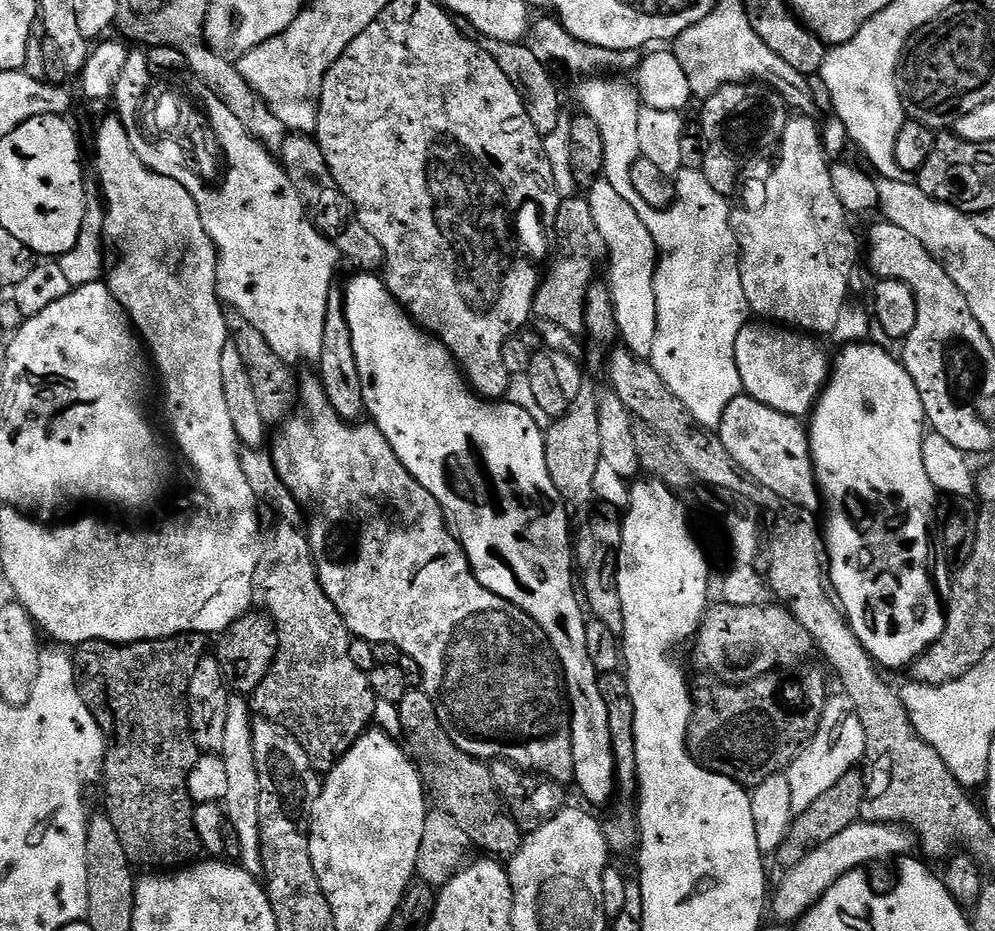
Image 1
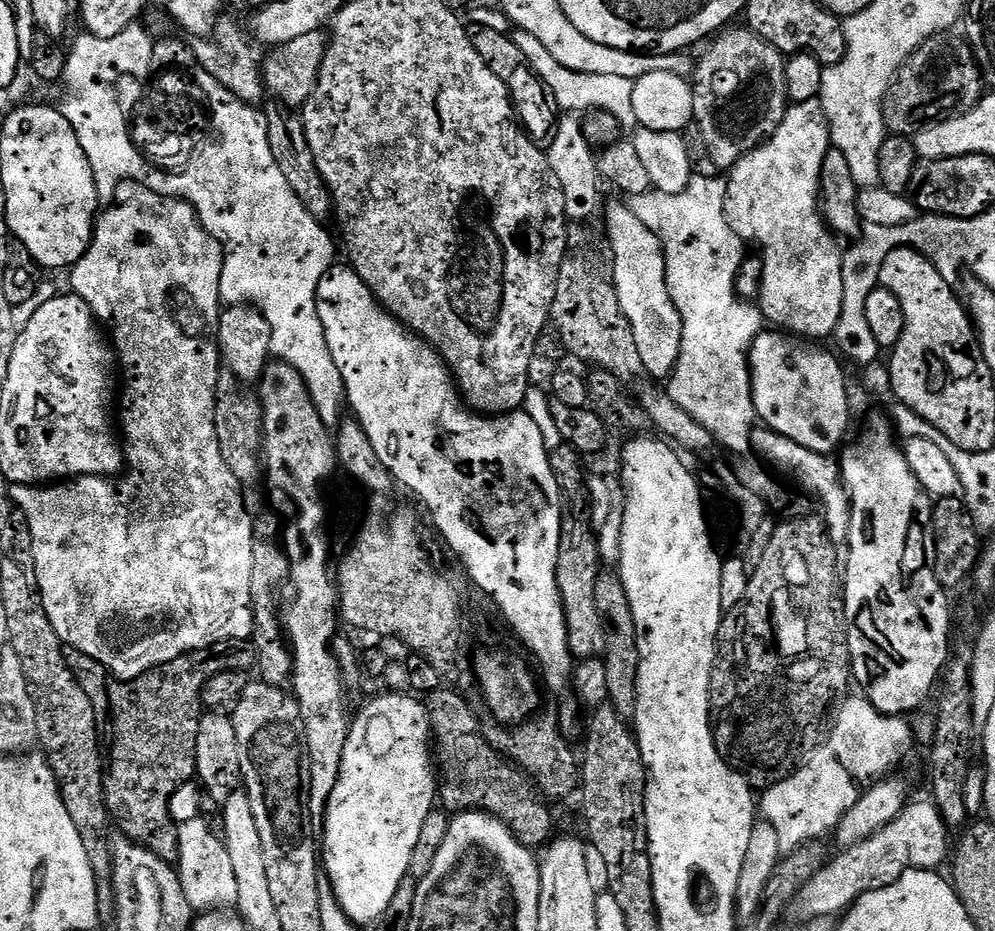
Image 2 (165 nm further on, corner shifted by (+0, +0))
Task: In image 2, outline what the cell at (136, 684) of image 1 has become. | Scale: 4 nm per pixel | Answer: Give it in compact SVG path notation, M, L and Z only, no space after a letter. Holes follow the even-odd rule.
M251 639L223 640L205 648L182 654L165 664L157 664L133 680L118 680L94 658L70 647L64 648L65 662L93 702L97 718L97 730L106 753L104 773L104 798L108 815L121 828L123 835L146 850L158 854L158 858L175 861L178 854L178 825L168 809L168 799L196 774L198 750L198 726L200 716L196 708L200 704L200 691L214 674L244 672L256 668L256 650Z

